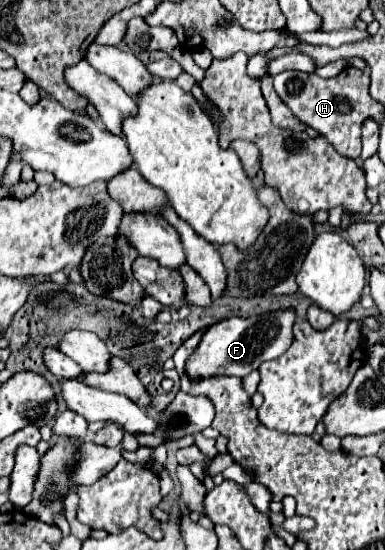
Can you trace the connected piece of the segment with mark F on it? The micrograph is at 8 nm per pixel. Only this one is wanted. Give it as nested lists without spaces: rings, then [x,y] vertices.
[[[285,308],[279,312],[265,312],[259,316],[249,318],[225,318],[219,324],[213,324],[199,342],[199,348],[187,360],[187,376],[201,378],[201,376],[237,376],[243,378],[251,370],[257,370],[259,364],[267,360],[279,358],[293,340],[293,324],[295,324],[295,310]]]

